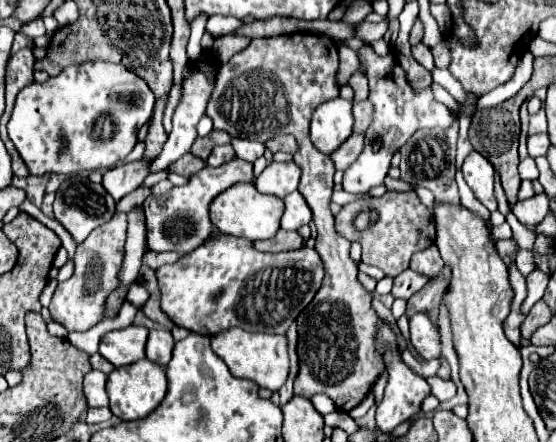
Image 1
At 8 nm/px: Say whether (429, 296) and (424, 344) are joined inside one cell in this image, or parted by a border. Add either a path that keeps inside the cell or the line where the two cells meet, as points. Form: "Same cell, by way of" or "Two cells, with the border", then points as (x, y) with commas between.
Two cells, with the border (410, 320), (414, 315), (424, 312), (428, 314), (428, 317), (430, 317), (430, 319), (435, 324), (437, 324)

